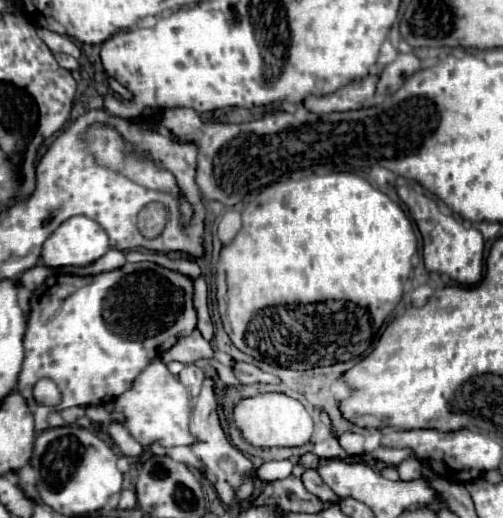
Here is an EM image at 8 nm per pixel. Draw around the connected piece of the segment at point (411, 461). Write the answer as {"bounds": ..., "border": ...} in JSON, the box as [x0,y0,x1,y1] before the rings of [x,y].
{"bounds":[399,458,421,480],"border":[[[407,458],[401,462],[399,472],[401,472],[403,480],[417,480],[417,478],[421,478],[421,462],[415,458]]]}

